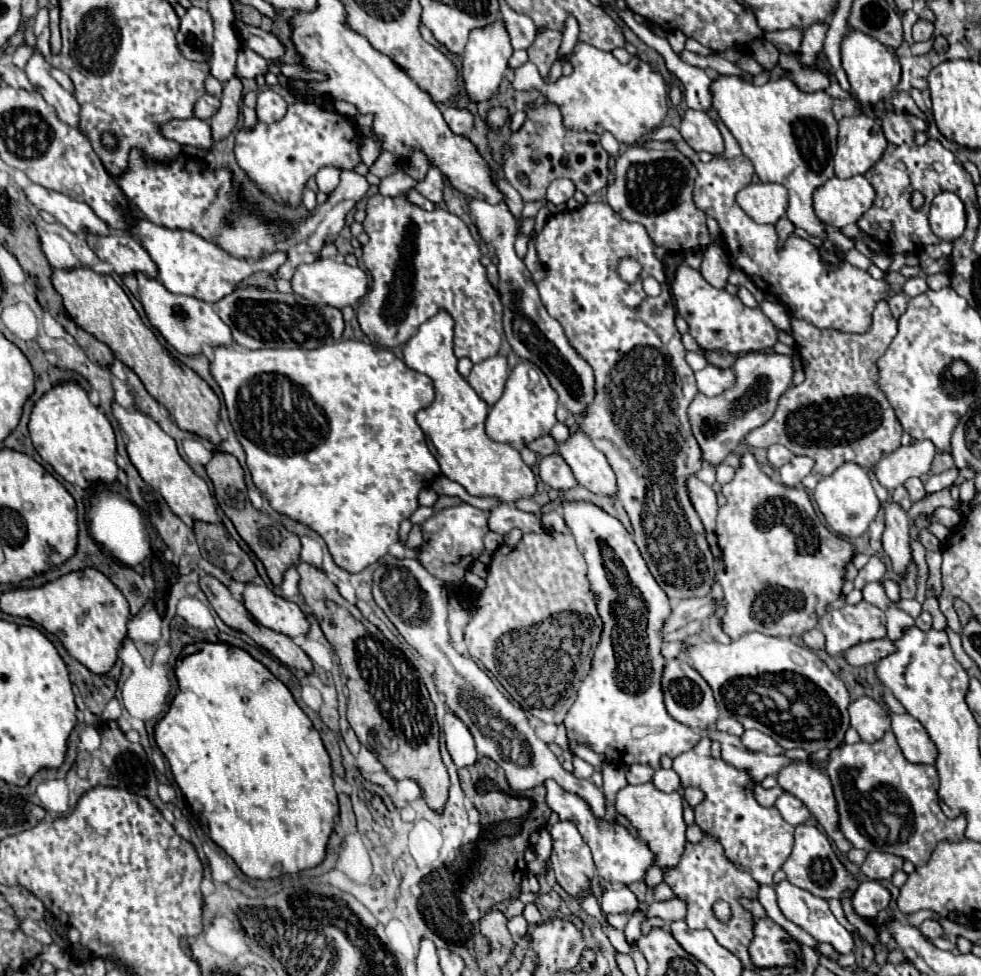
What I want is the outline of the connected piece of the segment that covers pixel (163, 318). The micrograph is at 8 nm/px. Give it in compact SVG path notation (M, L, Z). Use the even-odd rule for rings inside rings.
M137 274L137 282L139 282L139 294L141 294L141 304L151 320L151 324L165 336L165 340L177 348L181 354L185 356L199 356L203 352L203 346L233 346L233 334L229 332L229 326L225 322L221 322L221 318L217 316L215 308L211 304L205 304L197 298L191 296L179 296L169 292L159 280L151 280L145 278L143 274Z

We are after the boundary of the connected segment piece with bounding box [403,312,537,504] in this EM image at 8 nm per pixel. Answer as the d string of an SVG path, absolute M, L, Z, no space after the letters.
M439 312L421 324L417 334L403 346L403 354L409 368L427 374L435 384L435 400L417 414L417 422L427 434L431 452L437 458L441 472L449 480L459 482L471 496L497 498L507 504L515 504L521 498L533 498L537 488L533 470L521 460L517 448L487 438L485 418L489 408L457 372L451 316L447 312Z

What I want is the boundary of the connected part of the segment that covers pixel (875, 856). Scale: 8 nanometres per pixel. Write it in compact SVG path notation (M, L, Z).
M869 852L867 860L861 864L863 874L869 880L889 880L895 870L901 870L905 860L901 856L889 856L887 852Z

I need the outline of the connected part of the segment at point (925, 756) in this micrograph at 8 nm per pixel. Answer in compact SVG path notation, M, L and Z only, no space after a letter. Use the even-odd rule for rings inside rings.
M891 714L891 730L909 762L933 766L937 748L933 748L933 740L925 736L925 728L921 728L919 720L913 720L909 714Z

